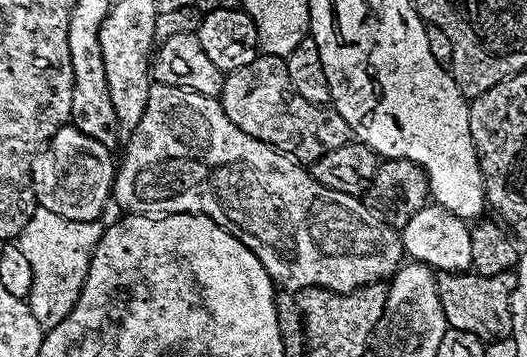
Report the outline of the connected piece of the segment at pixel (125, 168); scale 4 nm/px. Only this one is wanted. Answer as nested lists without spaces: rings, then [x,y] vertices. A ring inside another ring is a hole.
[[[157,82],[151,83],[148,90],[148,104],[144,106],[144,116],[140,118],[136,130],[129,133],[127,140],[130,141],[126,144],[126,153],[123,154],[122,160],[120,156],[120,163],[114,174],[113,203],[116,202],[120,207],[126,208],[122,210],[130,214],[193,212],[212,218],[212,222],[216,222],[224,230],[228,230],[228,234],[232,234],[240,242],[244,242],[244,246],[248,246],[248,250],[252,250],[252,254],[256,254],[256,258],[260,258],[264,270],[279,289],[327,288],[333,292],[351,292],[366,284],[376,284],[393,277],[403,263],[404,249],[399,229],[392,227],[389,221],[383,219],[365,199],[357,200],[353,191],[341,192],[340,190],[328,190],[328,186],[320,186],[320,182],[313,180],[309,171],[299,161],[287,156],[285,152],[279,152],[270,144],[252,138],[252,134],[244,134],[244,130],[240,130],[240,126],[236,126],[236,122],[228,119],[221,103],[213,96],[201,96],[195,92],[188,92],[184,88],[173,88]],[[174,104],[190,104],[190,128],[194,128],[194,132],[190,132],[190,136],[198,136],[198,144],[210,144],[210,168],[206,168],[206,164],[198,164],[198,160],[190,160],[190,164],[182,164],[182,160],[174,160],[174,140],[178,140],[178,128],[174,128],[174,124],[178,124],[178,120],[174,120]]]

